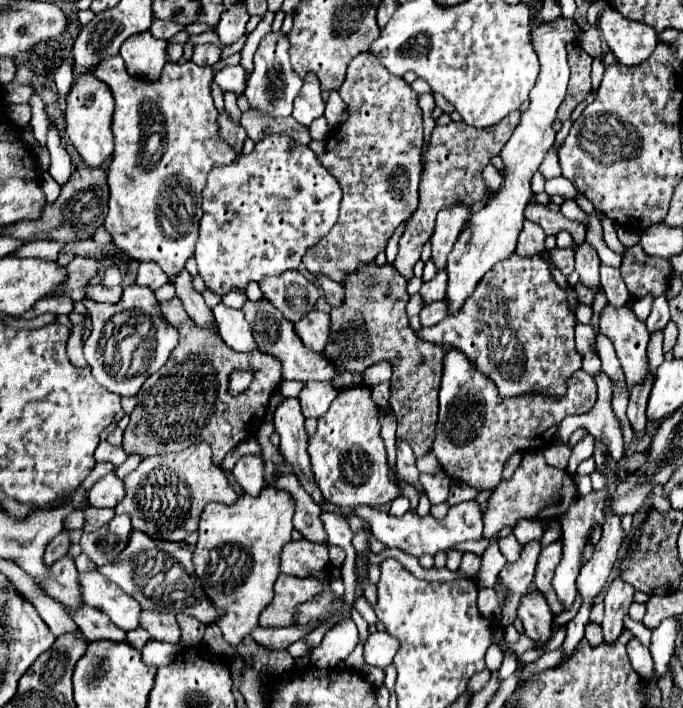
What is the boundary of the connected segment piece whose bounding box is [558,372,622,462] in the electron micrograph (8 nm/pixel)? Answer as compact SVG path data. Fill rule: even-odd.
M604 372L598 374L594 380L598 384L598 400L596 400L594 408L582 416L568 416L562 422L562 426L558 428L558 440L566 442L574 430L584 428L594 438L602 438L608 444L610 456L614 458L614 462L620 462L620 458L622 458L622 430L620 430L620 424L616 420L614 412L612 412L612 406L610 406L612 384Z

